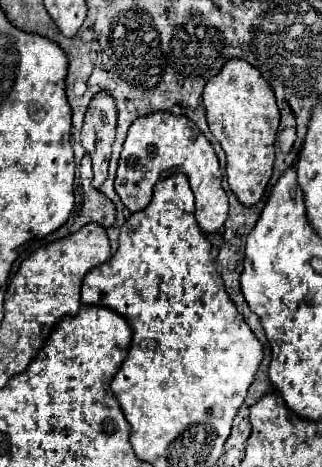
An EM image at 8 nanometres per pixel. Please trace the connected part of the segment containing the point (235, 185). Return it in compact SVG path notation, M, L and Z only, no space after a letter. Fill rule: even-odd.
M236 58L226 62L220 74L206 84L202 100L210 132L226 152L228 186L244 206L254 206L264 196L274 166L274 142L280 124L274 92L252 64Z

